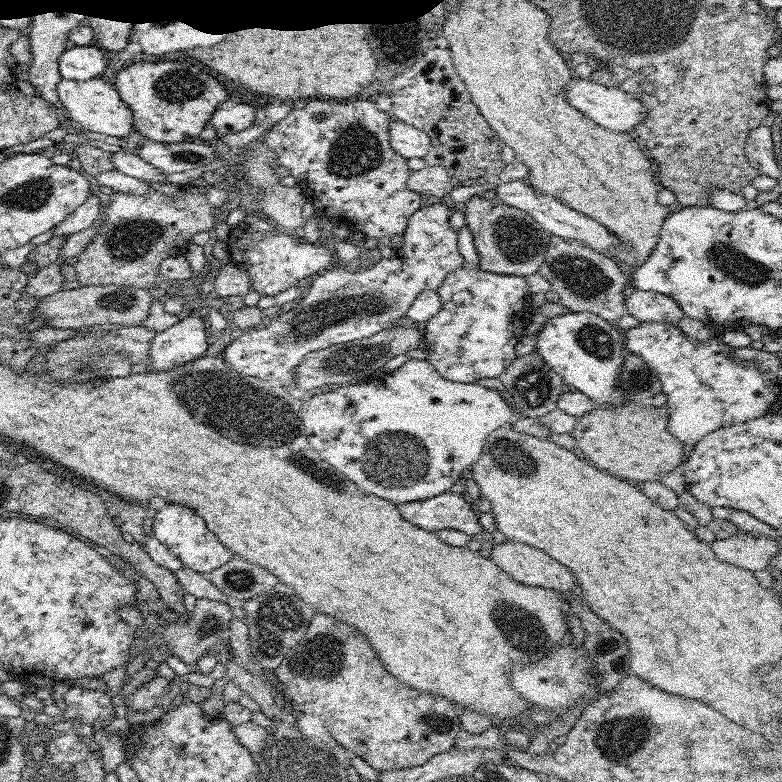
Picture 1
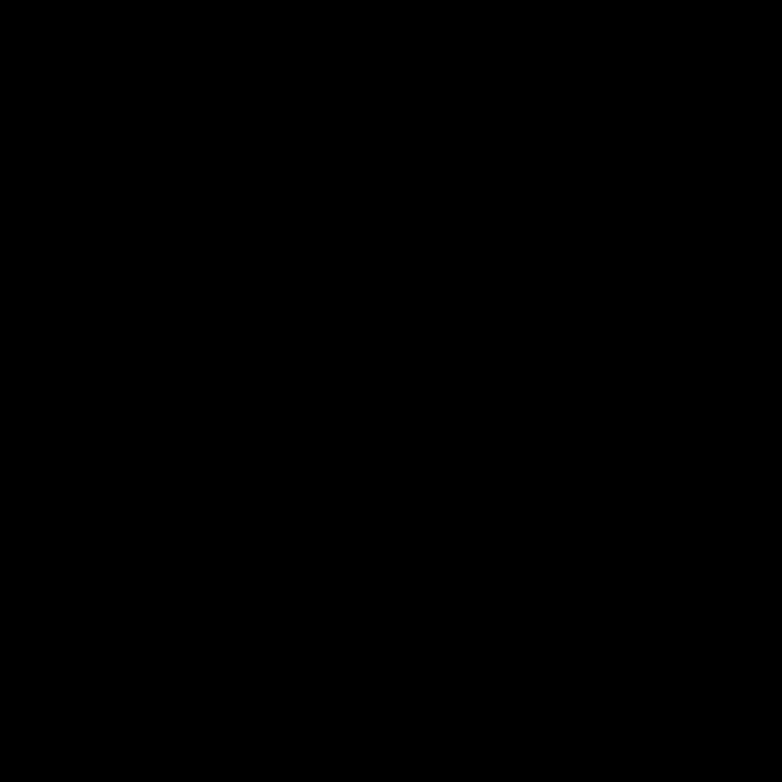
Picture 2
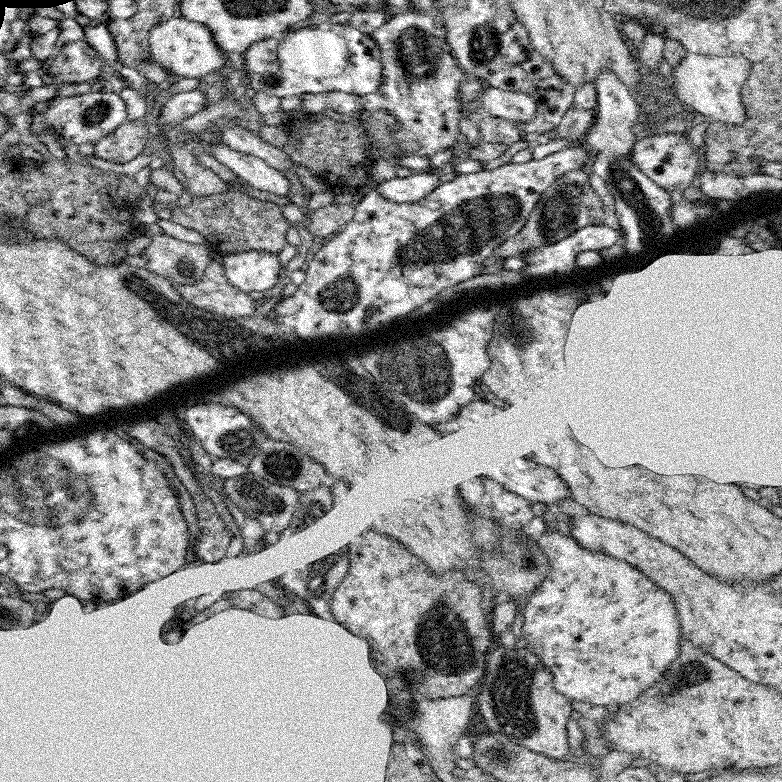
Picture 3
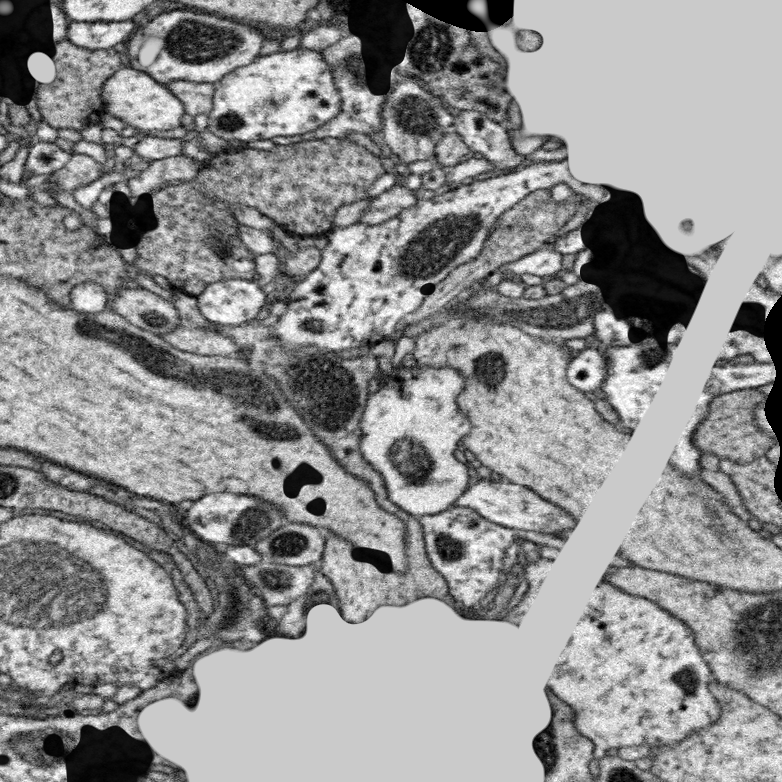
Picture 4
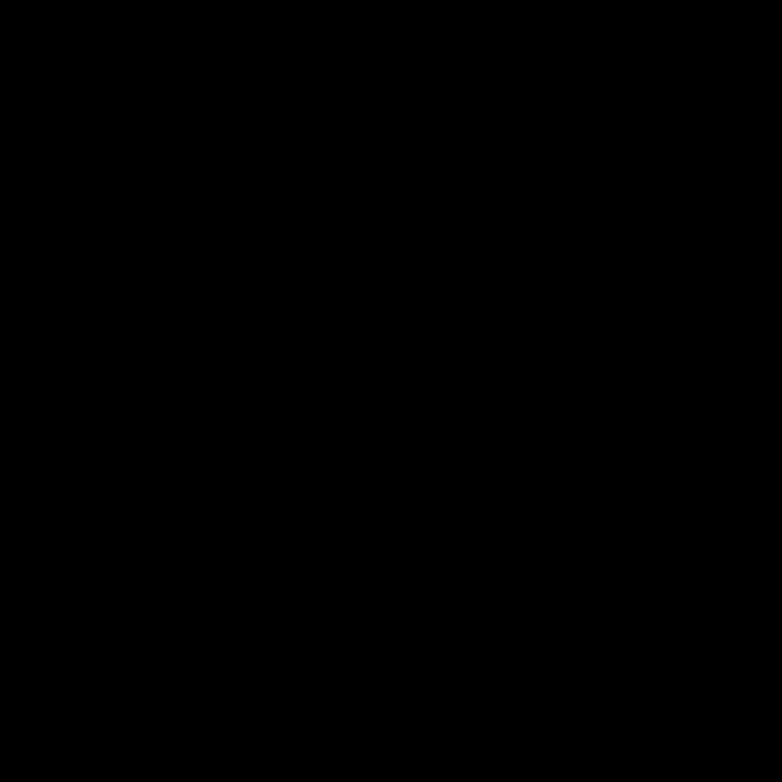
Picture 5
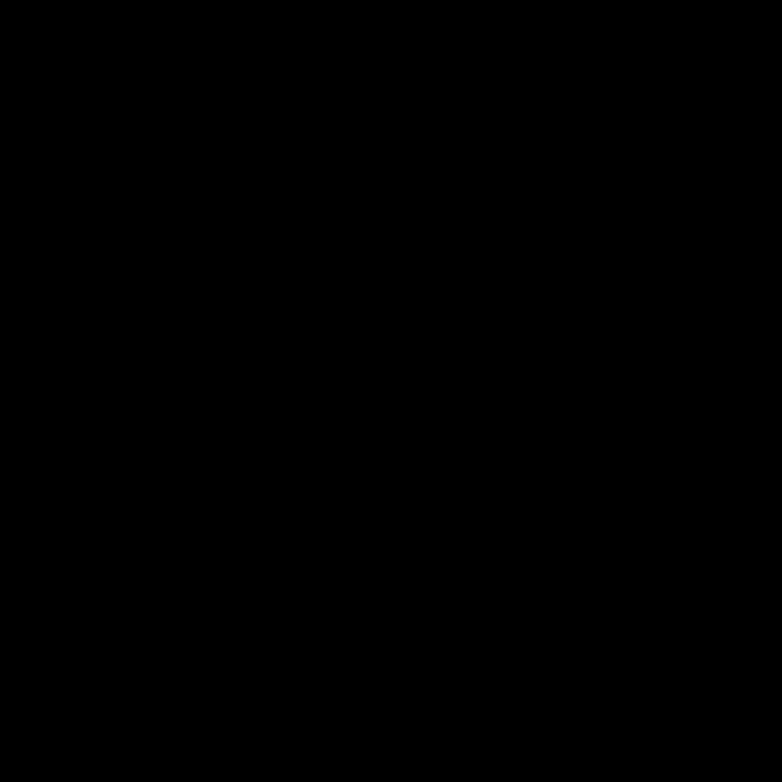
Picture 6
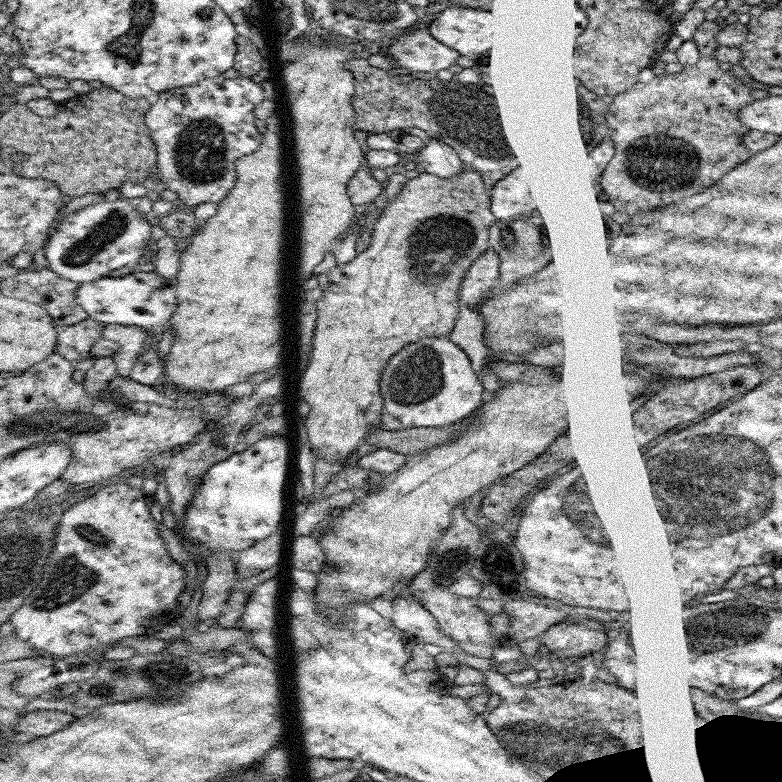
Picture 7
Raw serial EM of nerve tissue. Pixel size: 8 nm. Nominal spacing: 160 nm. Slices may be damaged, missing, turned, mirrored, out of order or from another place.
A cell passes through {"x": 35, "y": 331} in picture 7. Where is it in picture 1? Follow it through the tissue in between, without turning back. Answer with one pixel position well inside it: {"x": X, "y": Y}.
{"x": 630, "y": 441}

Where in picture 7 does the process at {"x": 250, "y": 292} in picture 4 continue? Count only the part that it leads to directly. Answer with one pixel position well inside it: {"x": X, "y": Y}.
{"x": 442, "y": 161}

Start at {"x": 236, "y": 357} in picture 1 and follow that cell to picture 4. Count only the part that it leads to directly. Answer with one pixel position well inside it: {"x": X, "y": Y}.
{"x": 368, "y": 281}

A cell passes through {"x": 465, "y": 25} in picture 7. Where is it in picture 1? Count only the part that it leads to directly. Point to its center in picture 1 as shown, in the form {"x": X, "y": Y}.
{"x": 91, "y": 103}

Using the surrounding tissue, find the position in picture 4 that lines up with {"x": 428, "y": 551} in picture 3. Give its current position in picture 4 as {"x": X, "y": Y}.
{"x": 404, "y": 584}

